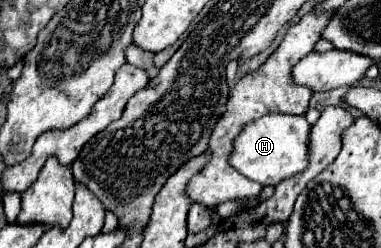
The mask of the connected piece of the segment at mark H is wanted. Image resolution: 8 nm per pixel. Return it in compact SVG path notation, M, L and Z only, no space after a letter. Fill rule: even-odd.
M270 113L248 125L236 135L228 163L244 177L260 185L276 185L284 177L292 177L308 165L308 121L304 115Z

